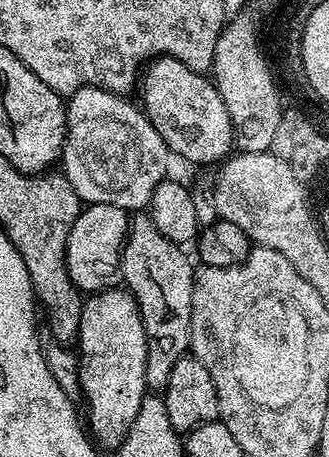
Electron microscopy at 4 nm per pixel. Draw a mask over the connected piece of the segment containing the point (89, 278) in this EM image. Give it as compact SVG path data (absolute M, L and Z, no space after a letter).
M90 203L82 206L67 237L65 268L77 290L96 293L116 288L121 273L121 251L131 226L130 212L114 204Z

